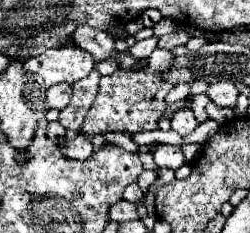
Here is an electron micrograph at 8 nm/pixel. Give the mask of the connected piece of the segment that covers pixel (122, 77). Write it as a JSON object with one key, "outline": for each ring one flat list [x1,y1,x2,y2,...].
{"outline":[[156,49,150,57,148,57,148,65,142,67,142,69,136,69,136,71,126,71,126,69,118,69,114,71,112,75,106,75,100,79,100,91,84,119,84,125,82,125,82,133,88,135,94,135,94,133,104,133,104,131,124,131,124,133,136,133,136,131,152,131,152,129,158,129,158,121,160,117,166,113,168,105,166,105,166,95,174,89,174,85,170,85,170,81,164,79,164,73,168,73,172,69,172,61,174,61,174,55,170,51,164,51,164,49]]}

